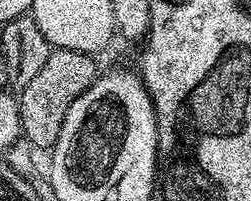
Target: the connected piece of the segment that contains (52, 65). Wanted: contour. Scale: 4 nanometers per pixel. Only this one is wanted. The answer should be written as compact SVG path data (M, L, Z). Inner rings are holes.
M52 48L49 59L45 59L45 67L33 75L31 82L17 97L19 117L23 120L22 132L26 136L28 133L39 145L54 147L69 107L95 82L95 61L96 58L90 53Z

